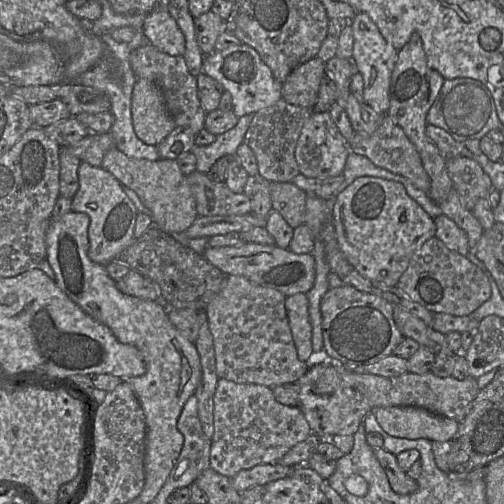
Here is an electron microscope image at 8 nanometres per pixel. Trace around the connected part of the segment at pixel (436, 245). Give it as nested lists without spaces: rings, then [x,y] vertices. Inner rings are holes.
[[[435,236],[414,252],[396,287],[434,314],[469,316],[491,297],[490,283],[481,269],[466,256],[449,250]]]

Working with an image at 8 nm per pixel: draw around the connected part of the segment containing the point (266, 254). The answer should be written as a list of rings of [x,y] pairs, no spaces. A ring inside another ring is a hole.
[[[245,242],[241,246],[207,247],[202,255],[226,275],[243,276],[253,283],[276,289],[286,297],[306,294],[315,281],[315,260],[311,254],[295,254],[277,245]]]

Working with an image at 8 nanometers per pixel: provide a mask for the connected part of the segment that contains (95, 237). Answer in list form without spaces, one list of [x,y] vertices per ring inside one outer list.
[[[82,161],[78,169],[78,176],[79,189],[72,198],[72,211],[83,212],[89,216],[88,256],[98,264],[107,265],[114,261],[135,239],[134,228],[138,211],[124,191],[123,185],[104,168]]]

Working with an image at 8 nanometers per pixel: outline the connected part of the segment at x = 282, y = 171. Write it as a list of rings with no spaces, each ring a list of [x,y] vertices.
[[[283,98],[274,105],[255,113],[245,135],[245,142],[254,152],[259,175],[269,182],[291,182],[300,174],[295,148],[301,130],[313,109],[287,103]]]

